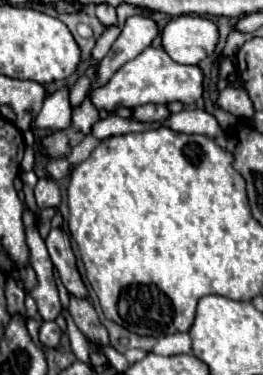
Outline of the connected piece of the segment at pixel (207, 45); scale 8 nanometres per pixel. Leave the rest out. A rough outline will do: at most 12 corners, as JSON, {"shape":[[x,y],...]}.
{"shape":[[178,16],[160,38],[174,62],[196,66],[214,54],[218,28]]}

